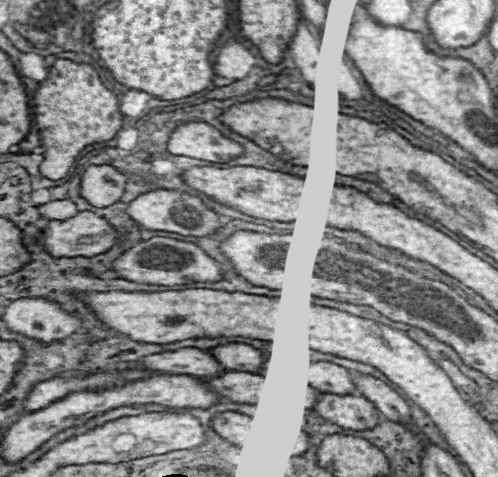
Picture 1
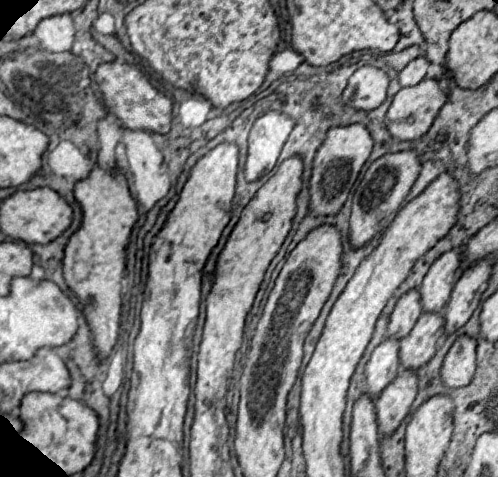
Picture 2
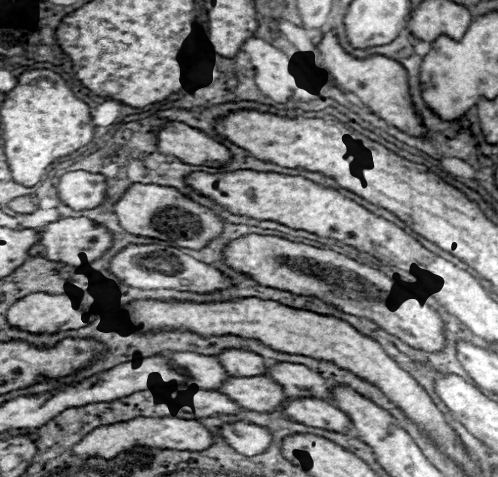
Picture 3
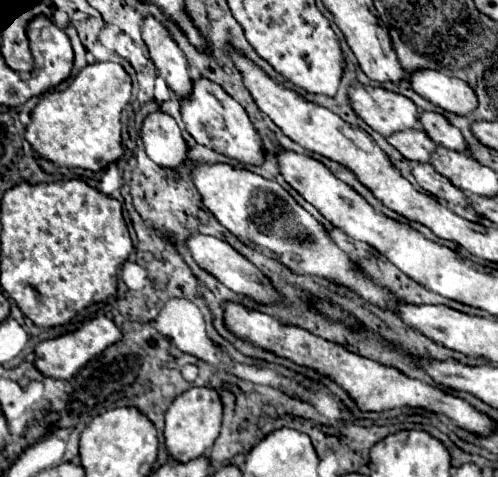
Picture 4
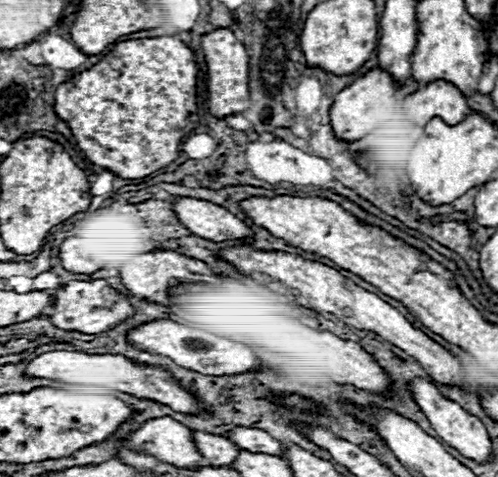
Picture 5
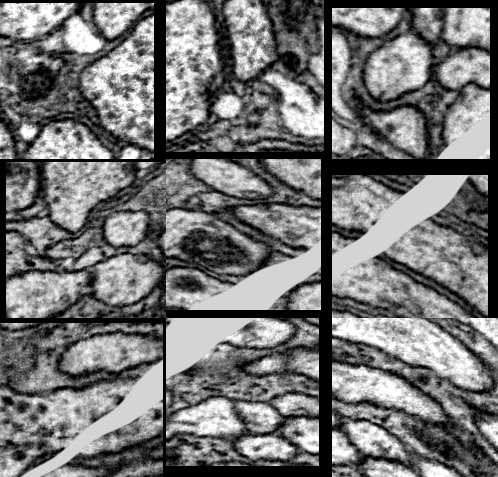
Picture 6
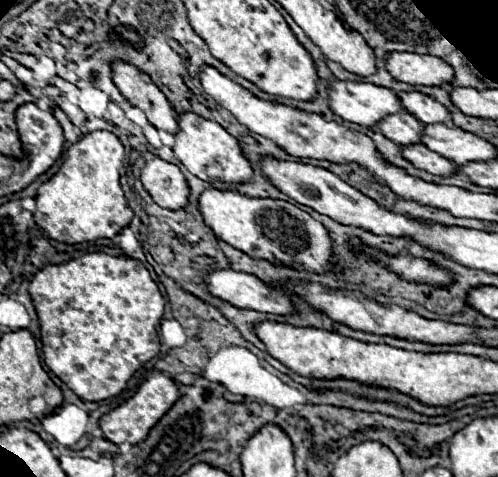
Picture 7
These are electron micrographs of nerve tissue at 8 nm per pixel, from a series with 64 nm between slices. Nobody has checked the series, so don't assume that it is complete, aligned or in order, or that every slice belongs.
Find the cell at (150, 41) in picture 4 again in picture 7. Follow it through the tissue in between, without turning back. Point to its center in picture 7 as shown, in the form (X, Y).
(145, 93)

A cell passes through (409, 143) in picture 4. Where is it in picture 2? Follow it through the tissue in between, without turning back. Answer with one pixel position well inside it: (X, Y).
(436, 289)

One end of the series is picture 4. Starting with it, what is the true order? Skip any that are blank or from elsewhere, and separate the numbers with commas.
4, 7, 5, 6, 3, 2, 1

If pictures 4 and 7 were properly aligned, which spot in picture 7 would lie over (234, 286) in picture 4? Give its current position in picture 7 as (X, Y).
(276, 314)

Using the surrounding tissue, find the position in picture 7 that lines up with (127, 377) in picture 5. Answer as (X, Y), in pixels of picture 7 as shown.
(273, 117)

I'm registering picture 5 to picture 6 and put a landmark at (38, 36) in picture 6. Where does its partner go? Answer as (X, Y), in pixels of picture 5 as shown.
(14, 45)

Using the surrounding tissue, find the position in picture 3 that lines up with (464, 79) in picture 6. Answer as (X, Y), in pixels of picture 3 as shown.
(434, 34)

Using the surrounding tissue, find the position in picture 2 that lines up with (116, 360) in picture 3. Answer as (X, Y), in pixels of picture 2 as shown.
(476, 224)

